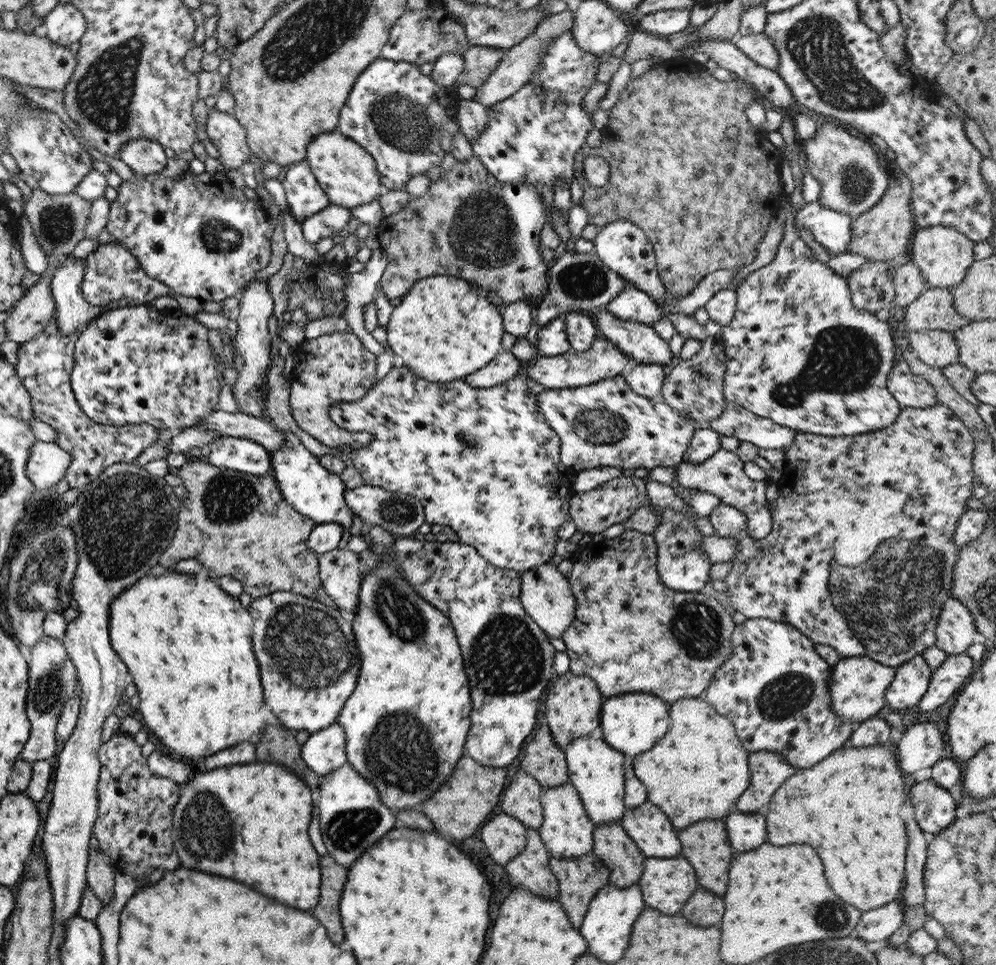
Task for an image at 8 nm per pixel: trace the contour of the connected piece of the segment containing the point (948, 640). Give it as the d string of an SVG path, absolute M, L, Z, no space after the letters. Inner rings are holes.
M951 596L944 600L934 628L934 645L946 655L965 653L975 634L974 620L967 607Z

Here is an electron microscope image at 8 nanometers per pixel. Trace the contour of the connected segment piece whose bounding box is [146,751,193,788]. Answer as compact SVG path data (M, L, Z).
M158 751L149 754L146 758L146 764L153 776L169 778L180 788L193 777L189 765L180 759L175 759L171 755L161 754Z

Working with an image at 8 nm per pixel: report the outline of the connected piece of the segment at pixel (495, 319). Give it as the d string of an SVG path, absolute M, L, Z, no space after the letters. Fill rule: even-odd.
M431 276L415 282L406 292L405 296L401 297L401 302L398 306L394 307L390 319L387 323L386 328L386 341L385 343L391 349L391 352L394 352L394 356L397 360L397 364L405 366L419 378L423 380L428 380L432 383L446 383L451 382L452 380L457 380L479 370L484 364L487 364L492 358L495 358L495 355L501 350L501 337L503 336L503 327L502 327L502 316L498 312L495 304L491 304L488 298L485 296L479 296L479 292L475 290L474 286L463 281L462 279L451 277L451 276ZM467 296L471 296L471 306L467 304Z

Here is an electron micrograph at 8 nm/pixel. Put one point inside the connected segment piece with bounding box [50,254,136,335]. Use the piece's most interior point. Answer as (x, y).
(72, 312)

